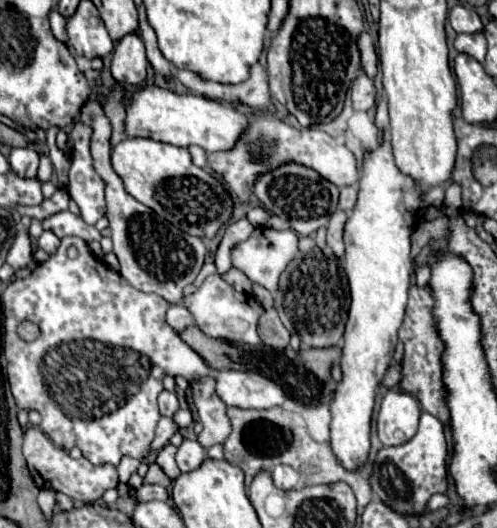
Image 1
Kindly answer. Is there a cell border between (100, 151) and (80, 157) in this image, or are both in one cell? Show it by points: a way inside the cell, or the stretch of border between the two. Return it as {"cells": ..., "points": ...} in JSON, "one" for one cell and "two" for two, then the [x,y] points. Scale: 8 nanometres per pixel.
{"cells":"two","points":[[77,119],[87,125],[87,127],[90,127],[92,131],[90,152],[95,171],[103,180],[105,186],[106,215]]}

